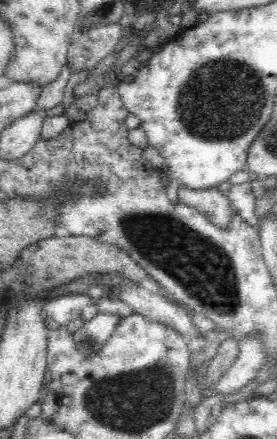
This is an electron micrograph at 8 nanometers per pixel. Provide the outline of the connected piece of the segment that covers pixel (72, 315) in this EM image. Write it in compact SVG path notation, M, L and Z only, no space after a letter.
M63 294L47 301L45 312L51 320L67 325L71 320L81 316L84 307L90 304L91 298L87 294Z

